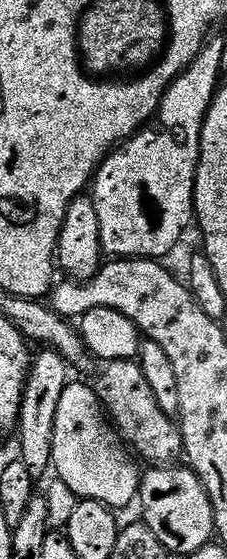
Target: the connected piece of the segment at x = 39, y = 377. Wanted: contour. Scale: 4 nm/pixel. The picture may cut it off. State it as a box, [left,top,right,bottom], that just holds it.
[17,348,69,479]

